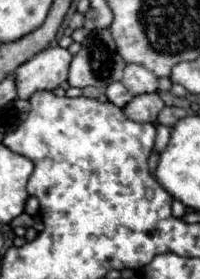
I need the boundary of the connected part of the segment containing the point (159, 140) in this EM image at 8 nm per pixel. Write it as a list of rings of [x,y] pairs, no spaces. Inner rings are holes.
[[[158,125],[158,135],[156,135],[156,145],[154,145],[154,151],[156,153],[162,153],[166,143],[168,143],[168,137],[170,137],[170,129],[164,127],[164,125]]]

